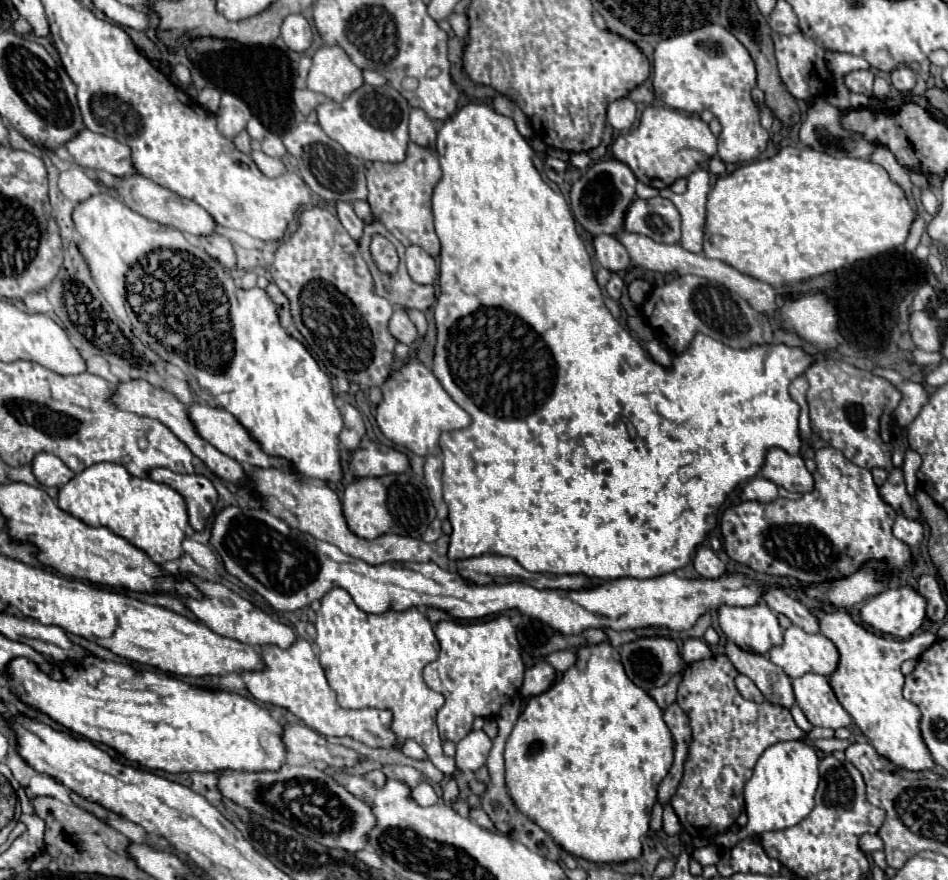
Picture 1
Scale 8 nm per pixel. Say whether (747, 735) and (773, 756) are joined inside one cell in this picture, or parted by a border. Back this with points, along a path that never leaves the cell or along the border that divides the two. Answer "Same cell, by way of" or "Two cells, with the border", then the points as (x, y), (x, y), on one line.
Two cells, with the border (744, 807), (744, 787), (752, 776), (760, 755), (768, 747), (774, 745), (774, 743), (806, 739)

